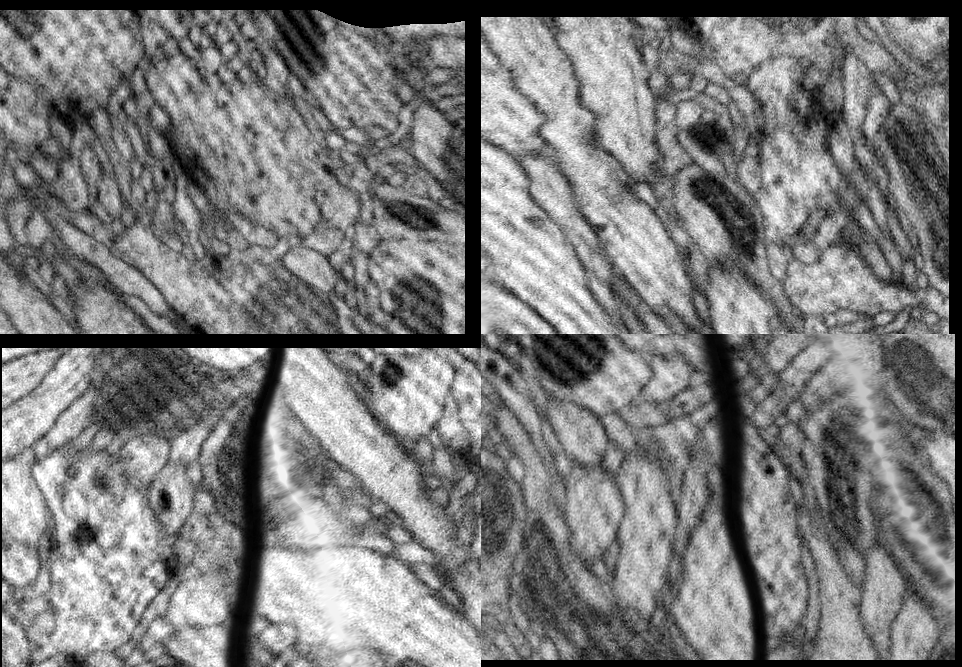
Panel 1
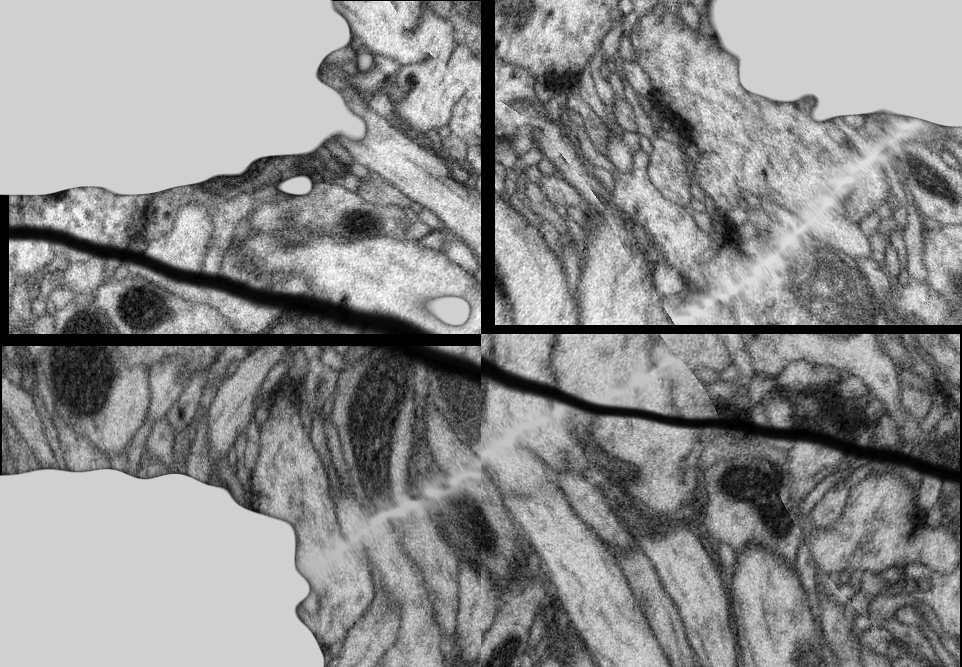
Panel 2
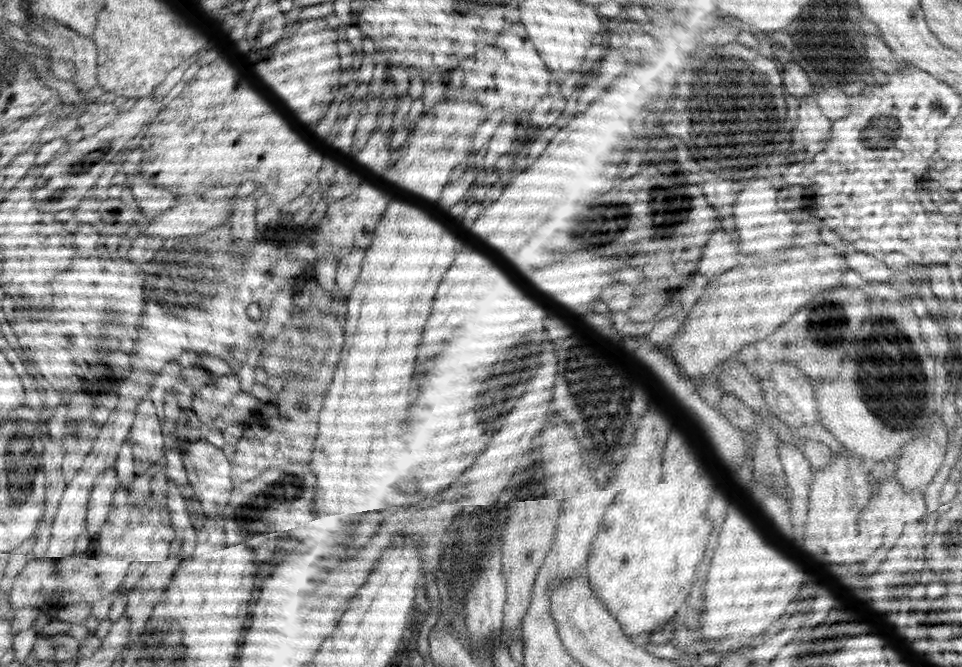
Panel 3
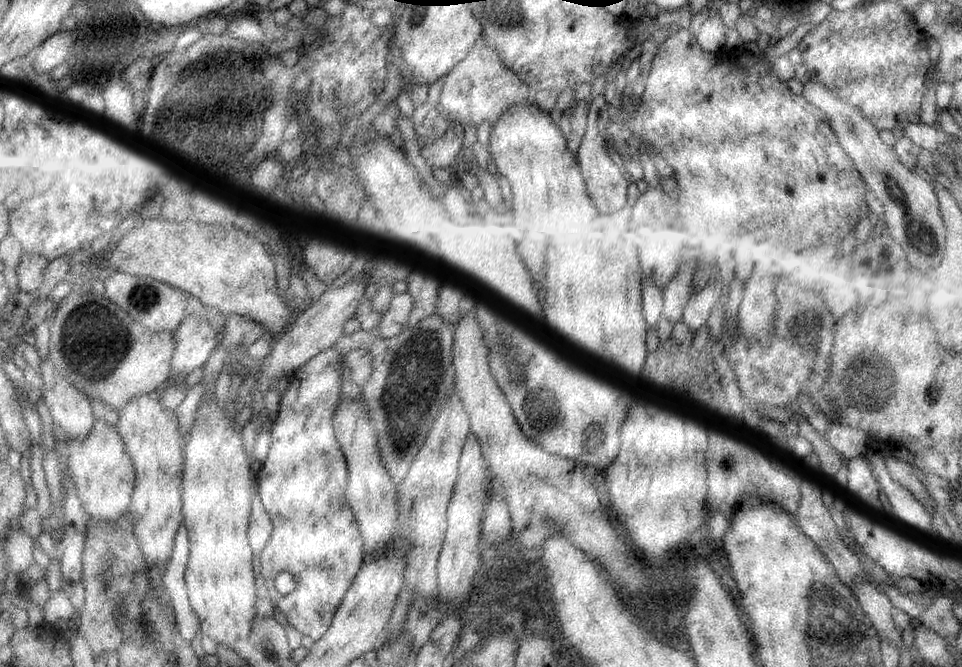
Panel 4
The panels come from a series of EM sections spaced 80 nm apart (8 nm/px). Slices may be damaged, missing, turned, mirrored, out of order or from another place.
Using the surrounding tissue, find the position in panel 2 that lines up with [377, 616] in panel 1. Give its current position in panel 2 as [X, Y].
[412, 314]

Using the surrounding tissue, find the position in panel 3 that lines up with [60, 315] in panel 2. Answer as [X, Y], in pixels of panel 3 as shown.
[911, 327]

